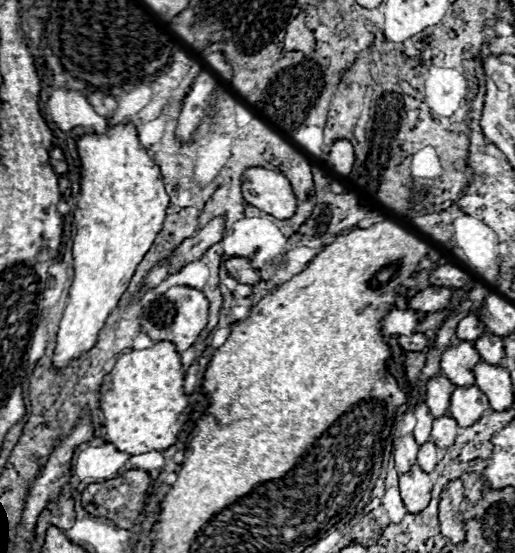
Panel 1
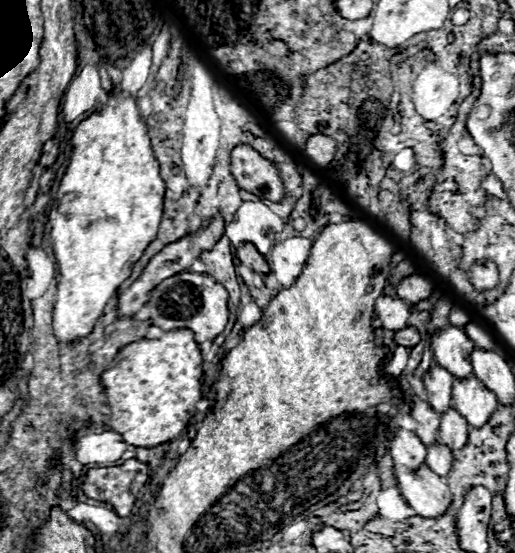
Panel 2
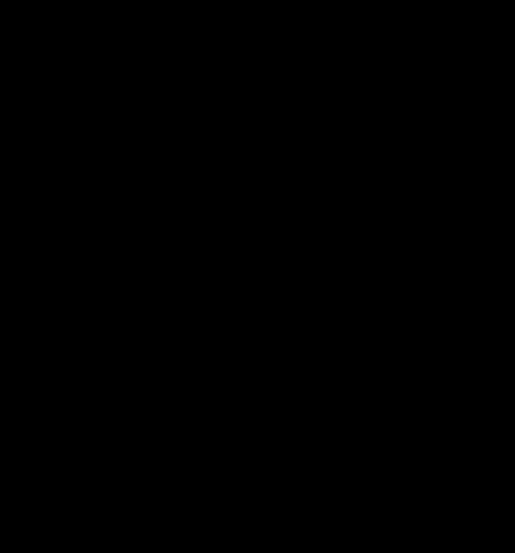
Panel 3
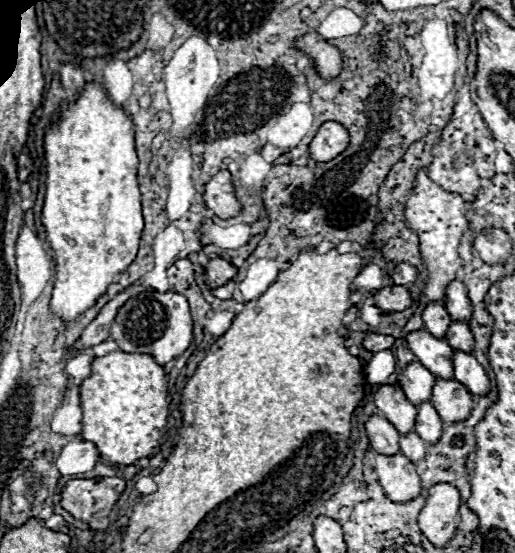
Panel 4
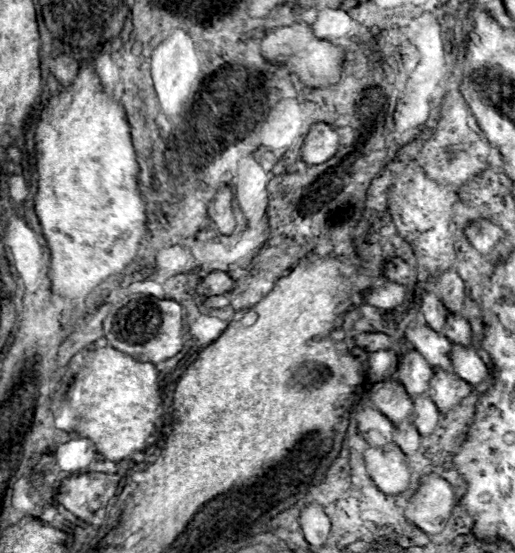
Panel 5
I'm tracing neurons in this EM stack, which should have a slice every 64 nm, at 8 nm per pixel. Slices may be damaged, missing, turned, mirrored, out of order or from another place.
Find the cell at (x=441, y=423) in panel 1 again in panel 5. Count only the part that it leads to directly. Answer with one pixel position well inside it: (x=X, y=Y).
(x=424, y=417)

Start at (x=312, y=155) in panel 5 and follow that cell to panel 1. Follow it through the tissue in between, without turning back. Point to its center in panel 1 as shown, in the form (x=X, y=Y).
(x=340, y=161)

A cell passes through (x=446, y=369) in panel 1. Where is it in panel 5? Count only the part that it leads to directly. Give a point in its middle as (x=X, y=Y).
(x=435, y=346)

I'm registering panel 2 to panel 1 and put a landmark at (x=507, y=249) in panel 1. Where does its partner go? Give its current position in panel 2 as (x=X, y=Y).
(x=478, y=250)

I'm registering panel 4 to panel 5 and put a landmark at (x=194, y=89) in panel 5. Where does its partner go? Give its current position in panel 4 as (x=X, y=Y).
(x=207, y=92)

